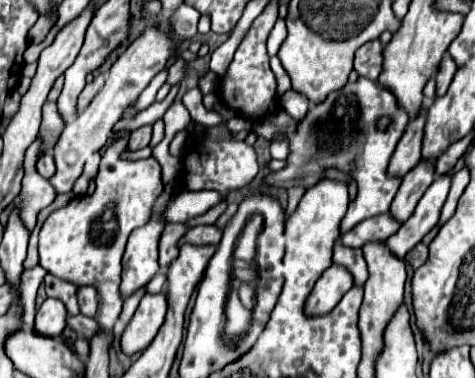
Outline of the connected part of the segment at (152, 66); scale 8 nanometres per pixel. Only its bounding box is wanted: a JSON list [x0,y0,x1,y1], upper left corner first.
[50,29,174,193]

